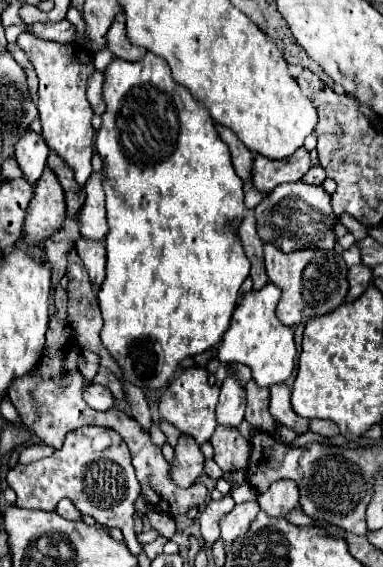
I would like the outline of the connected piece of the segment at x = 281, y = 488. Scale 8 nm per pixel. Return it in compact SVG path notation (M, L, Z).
M279 480L269 486L267 492L257 498L263 512L269 516L285 516L299 506L299 490L293 480Z

